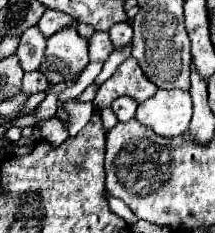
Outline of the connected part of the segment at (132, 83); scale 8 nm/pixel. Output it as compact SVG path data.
M128 58L100 86L100 90L96 92L96 98L92 100L92 104L94 104L94 108L98 112L108 108L114 102L114 98L120 98L120 96L130 96L130 98L134 98L140 104L140 102L148 100L156 90L158 88L142 74L138 62Z

